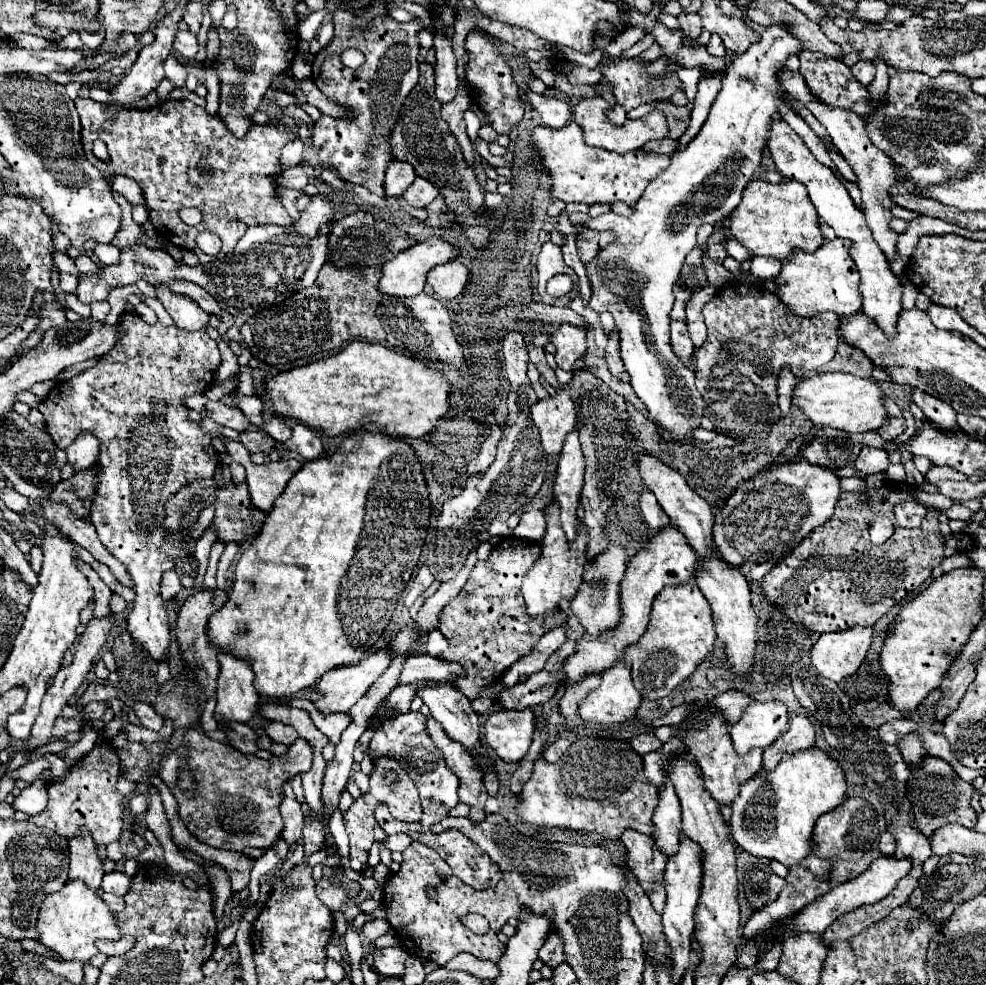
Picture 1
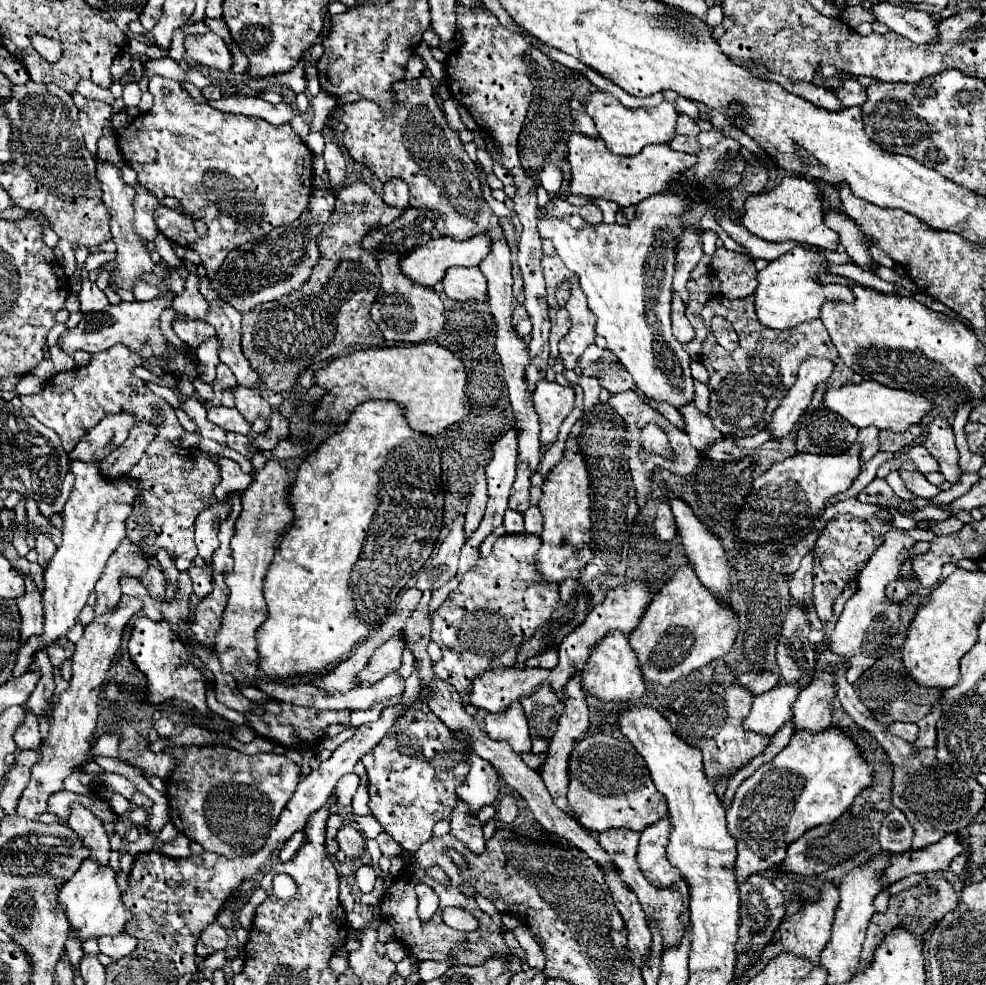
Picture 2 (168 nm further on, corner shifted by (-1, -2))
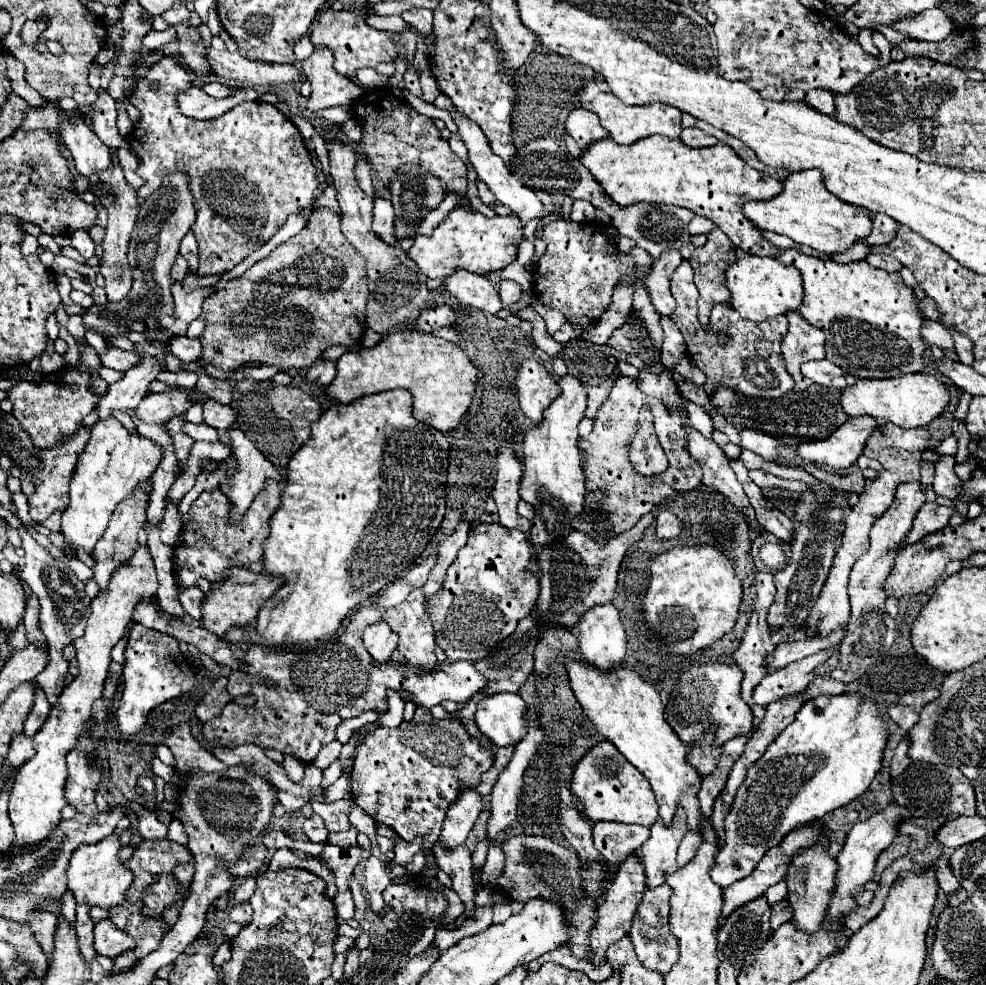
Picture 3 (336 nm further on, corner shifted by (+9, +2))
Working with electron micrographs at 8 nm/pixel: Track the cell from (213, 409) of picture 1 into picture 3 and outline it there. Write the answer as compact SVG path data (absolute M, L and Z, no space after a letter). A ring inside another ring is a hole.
M205 400L203 404L203 422L221 430L221 432L229 432L235 424L237 416L231 410L231 406L223 406L215 400Z

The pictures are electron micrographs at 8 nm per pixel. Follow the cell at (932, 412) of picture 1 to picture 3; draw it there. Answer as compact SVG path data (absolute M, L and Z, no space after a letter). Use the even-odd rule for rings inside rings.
M943 456L937 464L935 464L935 482L933 482L933 490L935 494L941 494L949 500L957 498L959 490L961 490L961 478L955 474L955 460L953 456Z

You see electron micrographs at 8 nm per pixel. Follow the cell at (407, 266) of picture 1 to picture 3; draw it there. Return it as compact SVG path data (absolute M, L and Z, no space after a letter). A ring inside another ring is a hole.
M457 206L447 216L447 220L435 228L433 236L417 236L407 256L419 266L419 270L427 278L445 280L457 266L469 272L489 274L489 272L505 268L517 258L517 246L521 238L523 238L523 228L517 222L515 214L487 218L481 212L465 210Z

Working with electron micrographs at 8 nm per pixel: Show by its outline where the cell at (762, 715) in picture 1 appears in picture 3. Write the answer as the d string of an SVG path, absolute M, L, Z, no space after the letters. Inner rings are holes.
M817 652L813 656L807 656L799 662L793 662L791 666L785 666L773 674L767 674L753 690L753 702L767 708L771 702L777 702L789 694L803 692L809 682L813 680L813 670L825 662L827 654Z

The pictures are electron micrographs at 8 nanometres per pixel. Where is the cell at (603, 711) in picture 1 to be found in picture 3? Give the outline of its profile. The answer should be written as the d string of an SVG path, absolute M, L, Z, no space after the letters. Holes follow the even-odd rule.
M611 602L593 606L589 612L585 612L581 616L581 620L571 628L571 632L579 640L581 658L587 664L595 666L603 674L613 672L617 666L623 666L623 662L625 662L625 648L627 648L627 636L625 636L625 628L623 628L623 622L619 618L619 612L617 612L617 608Z

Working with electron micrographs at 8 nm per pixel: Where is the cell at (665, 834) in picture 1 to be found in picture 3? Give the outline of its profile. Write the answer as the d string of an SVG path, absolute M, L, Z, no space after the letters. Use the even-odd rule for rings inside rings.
M637 852L629 854L629 858L621 864L621 868L617 870L615 874L615 880L609 884L607 888L607 898L605 902L599 902L599 920L597 920L597 926L593 928L593 934L589 936L591 940L591 950L593 950L593 964L601 964L605 962L605 950L609 946L609 942L615 942L619 938L623 938L625 934L629 934L631 930L631 920L641 904L641 898L643 898L643 892L645 892L645 884L647 878L645 878L645 868L643 868L643 862L639 858Z

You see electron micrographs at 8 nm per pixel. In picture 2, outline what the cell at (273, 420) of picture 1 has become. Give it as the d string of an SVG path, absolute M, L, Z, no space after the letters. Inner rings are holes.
M233 386L235 396L235 408L251 422L252 431L264 433L269 427L271 407L257 390L245 388L245 386Z

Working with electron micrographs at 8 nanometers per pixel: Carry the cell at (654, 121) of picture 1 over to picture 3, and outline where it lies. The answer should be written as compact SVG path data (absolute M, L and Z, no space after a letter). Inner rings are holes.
M595 76L583 88L581 106L599 116L601 126L605 126L605 130L609 130L609 138L615 140L617 144L633 144L641 138L653 136L653 134L661 134L667 138L677 138L681 134L681 110L667 106L663 102L653 102L647 106L627 106L609 90L609 86L605 86L605 78L601 78L601 76Z

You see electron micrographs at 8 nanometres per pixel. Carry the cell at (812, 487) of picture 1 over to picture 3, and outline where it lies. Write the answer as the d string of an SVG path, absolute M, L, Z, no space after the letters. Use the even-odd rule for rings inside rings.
M849 418L845 426L837 428L833 438L797 446L797 456L803 462L813 462L829 472L847 470L857 462L867 438L875 428L877 424L871 418Z

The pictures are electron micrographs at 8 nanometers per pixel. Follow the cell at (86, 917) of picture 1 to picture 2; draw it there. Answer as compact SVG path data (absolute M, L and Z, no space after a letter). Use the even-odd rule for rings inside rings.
M85 858L79 870L65 882L59 890L59 902L67 908L67 918L71 922L71 930L77 930L81 940L89 936L115 936L123 932L125 922L131 920L131 912L121 902L121 890L115 882L115 872L111 866L99 866L95 858Z

